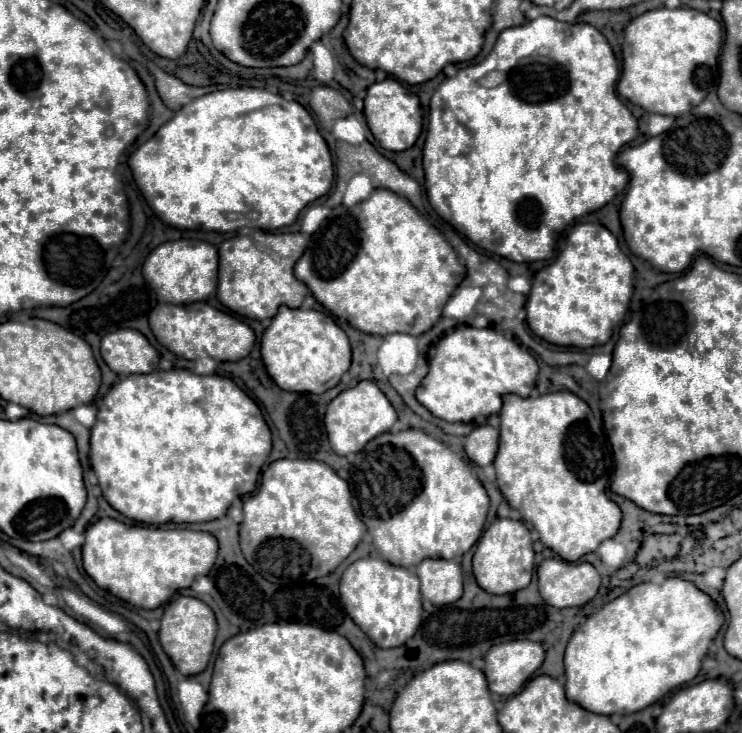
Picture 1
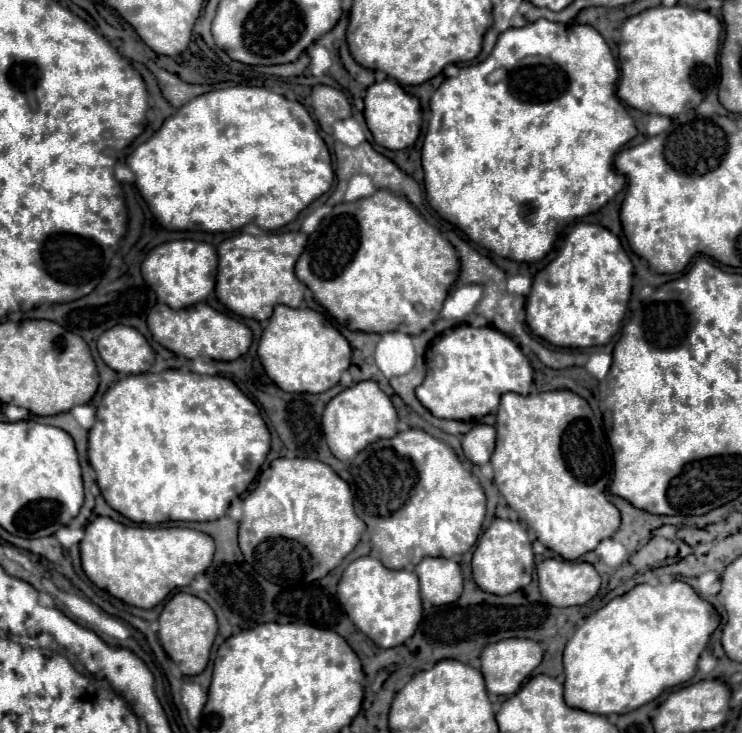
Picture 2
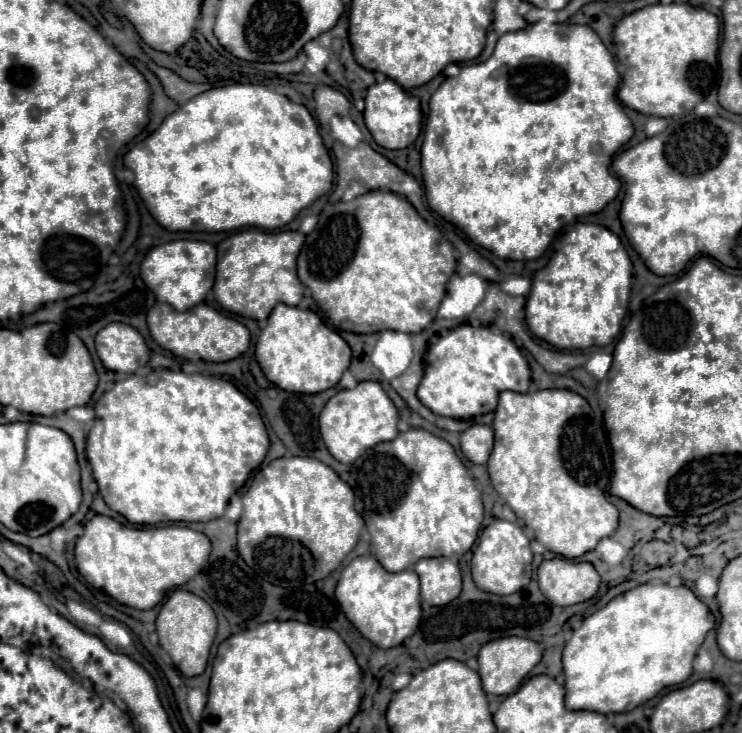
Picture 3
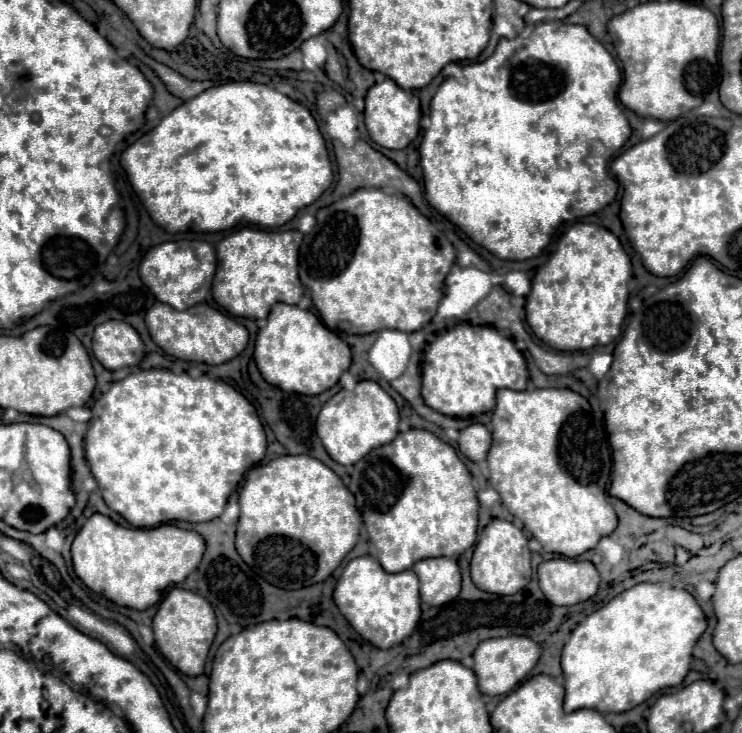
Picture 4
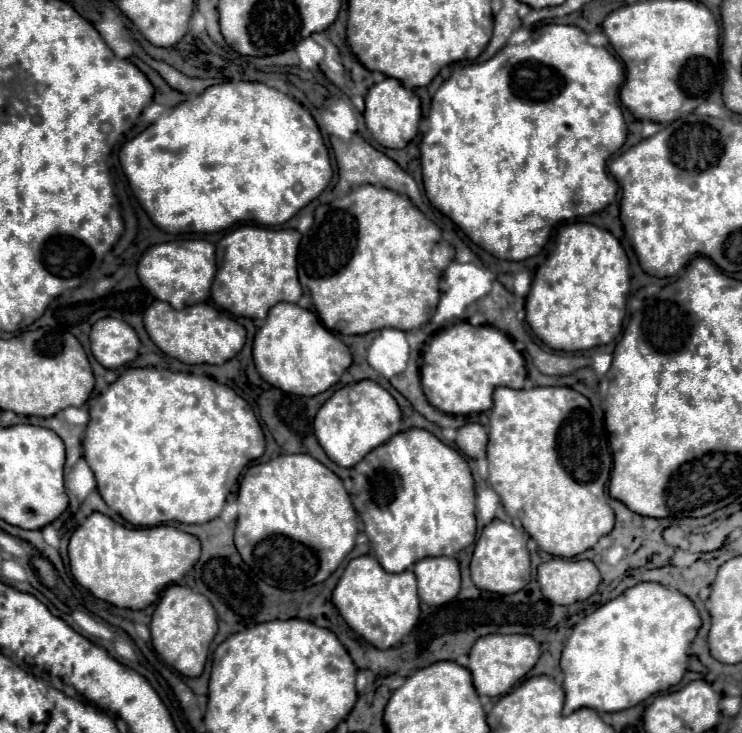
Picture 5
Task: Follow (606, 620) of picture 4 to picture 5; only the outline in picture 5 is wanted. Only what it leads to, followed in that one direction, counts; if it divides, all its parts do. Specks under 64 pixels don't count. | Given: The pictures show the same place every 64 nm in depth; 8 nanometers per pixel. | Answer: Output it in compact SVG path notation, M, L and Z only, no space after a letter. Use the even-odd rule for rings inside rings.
M640 582L574 626L562 650L566 704L564 714L578 708L620 712L648 696L676 686L688 660L688 648L702 626L694 604L678 590L656 582Z

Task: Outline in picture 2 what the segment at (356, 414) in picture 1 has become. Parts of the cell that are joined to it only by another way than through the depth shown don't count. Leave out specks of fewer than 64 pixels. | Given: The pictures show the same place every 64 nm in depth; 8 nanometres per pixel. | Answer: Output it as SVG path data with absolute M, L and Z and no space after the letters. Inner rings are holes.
M364 380L352 388L342 390L326 404L322 414L322 432L330 452L338 460L352 460L358 452L362 452L368 444L372 444L372 440L394 436L398 432L396 422L398 416L390 398L380 390L380 386L374 380Z

